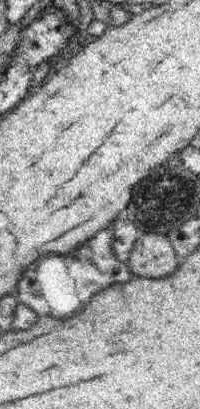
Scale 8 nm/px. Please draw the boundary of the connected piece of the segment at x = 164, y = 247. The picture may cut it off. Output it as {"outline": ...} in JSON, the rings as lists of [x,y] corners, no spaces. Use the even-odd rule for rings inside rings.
{"outline":[[[139,233],[131,245],[130,256],[125,263],[131,277],[159,278],[173,272],[177,260],[179,256],[165,235]]]}

